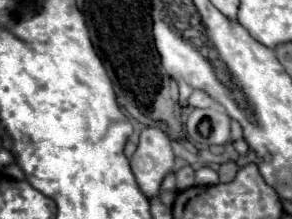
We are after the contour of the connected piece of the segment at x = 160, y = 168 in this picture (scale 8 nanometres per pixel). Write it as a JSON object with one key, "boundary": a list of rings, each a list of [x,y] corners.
{"boundary":[[[145,127],[139,135],[137,151],[133,153],[131,169],[139,183],[139,189],[147,195],[159,195],[159,185],[163,177],[173,169],[173,149],[171,139],[161,127]]]}

